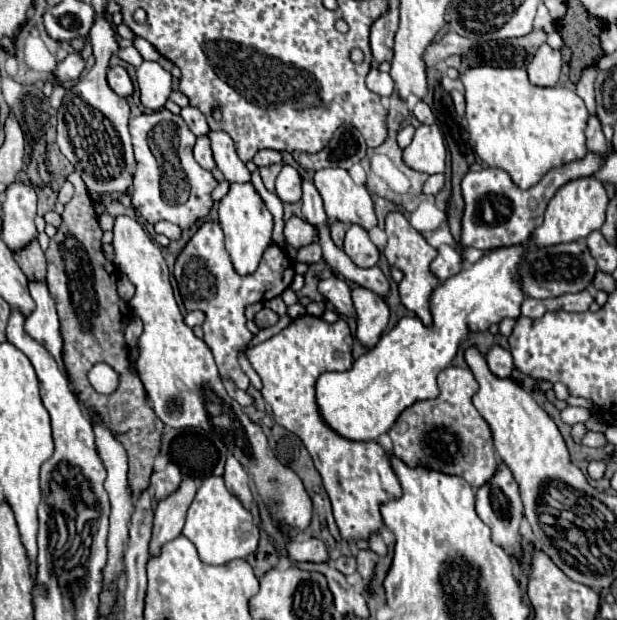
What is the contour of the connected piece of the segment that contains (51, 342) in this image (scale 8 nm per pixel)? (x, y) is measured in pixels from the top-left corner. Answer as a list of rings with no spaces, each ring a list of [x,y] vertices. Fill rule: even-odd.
[[[29,283],[29,291],[35,301],[35,311],[25,319],[25,331],[55,357],[55,361],[59,363],[59,369],[67,375],[61,359],[63,337],[59,331],[55,301],[49,295],[45,283]]]

